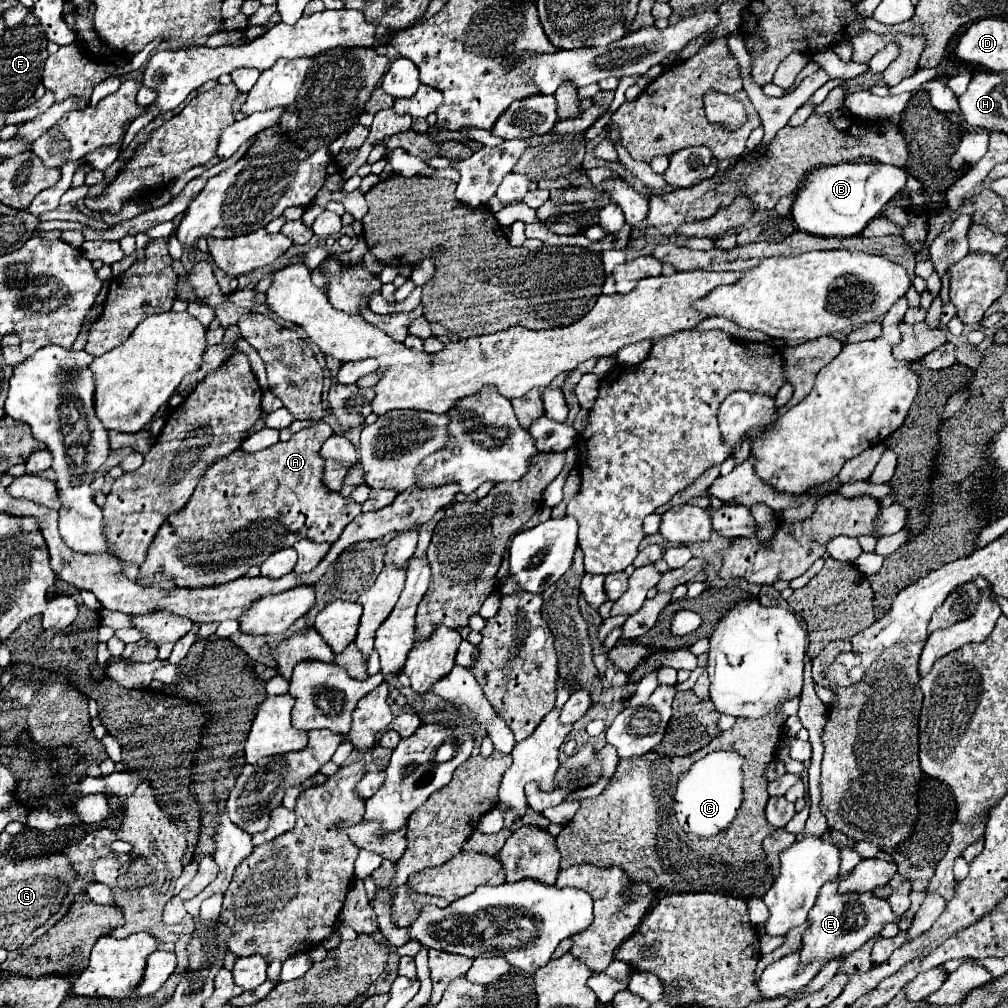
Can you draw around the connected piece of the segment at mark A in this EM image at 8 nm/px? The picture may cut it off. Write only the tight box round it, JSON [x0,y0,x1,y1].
[141,421,361,587]

